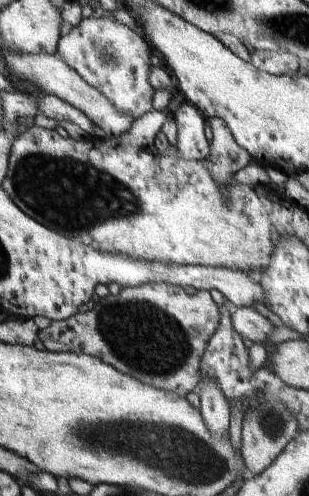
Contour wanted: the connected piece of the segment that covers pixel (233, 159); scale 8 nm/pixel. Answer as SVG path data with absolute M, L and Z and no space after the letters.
M211 117L208 121L213 139L210 143L210 156L203 162L214 179L223 185L224 195L228 197L228 184L238 170L249 164L252 156L235 140L229 125L222 118Z

